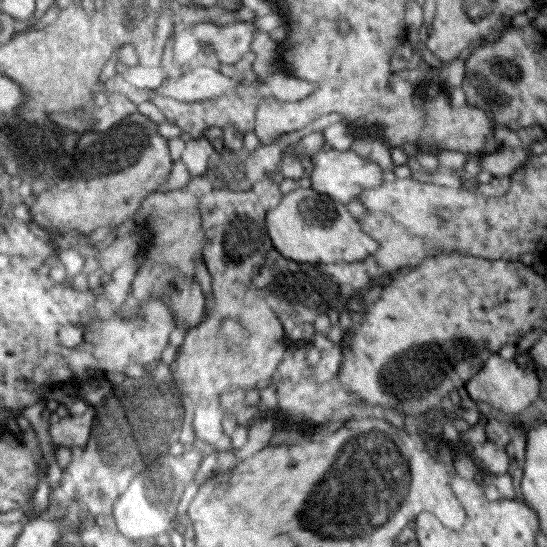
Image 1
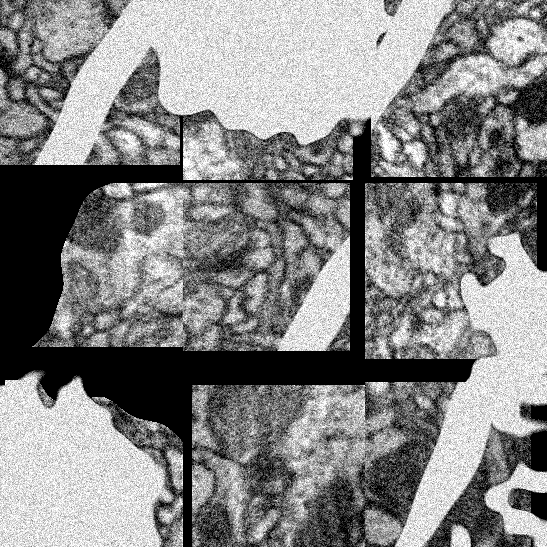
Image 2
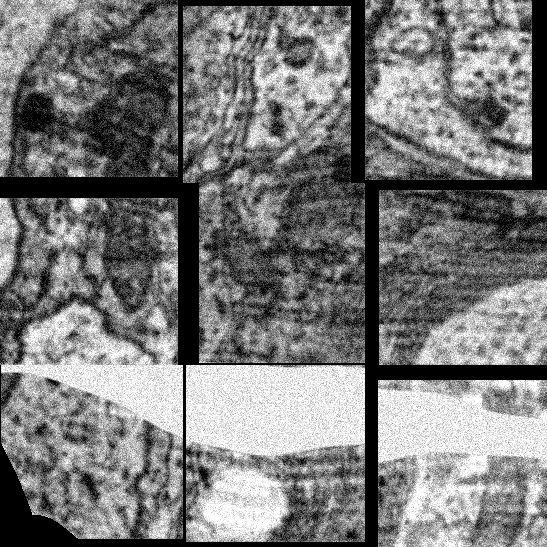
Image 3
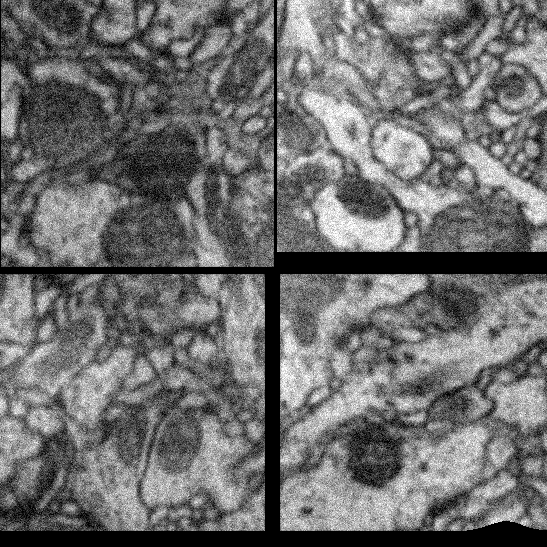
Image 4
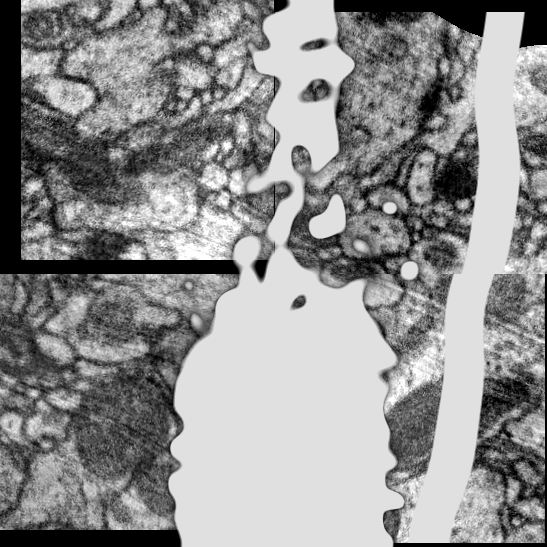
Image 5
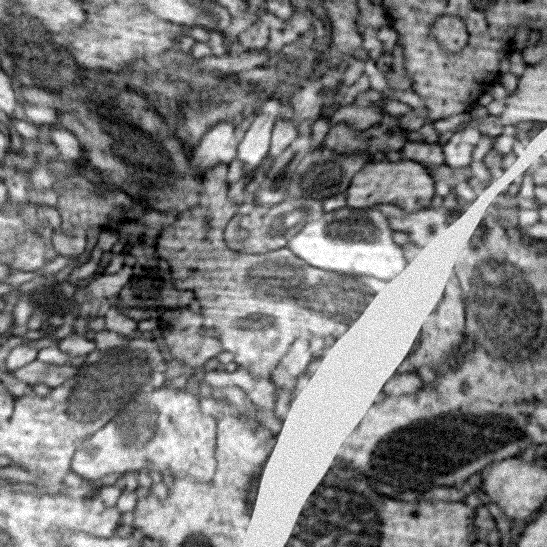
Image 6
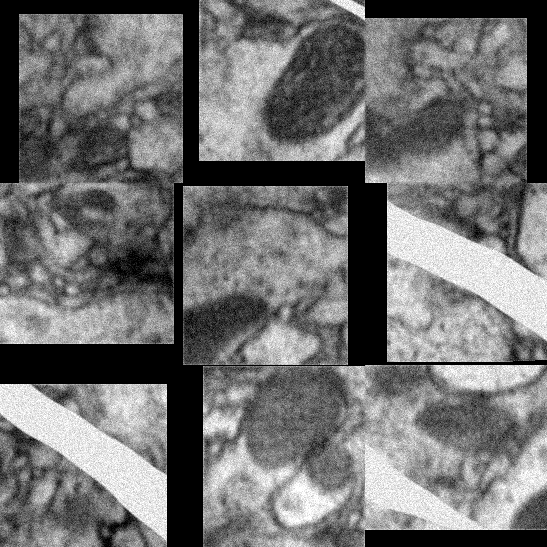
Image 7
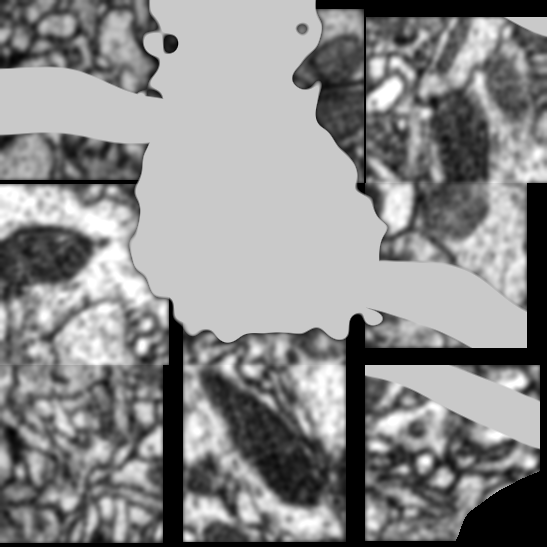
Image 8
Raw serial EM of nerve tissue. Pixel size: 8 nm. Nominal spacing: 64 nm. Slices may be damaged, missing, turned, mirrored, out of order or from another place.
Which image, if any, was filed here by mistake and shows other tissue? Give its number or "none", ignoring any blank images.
3

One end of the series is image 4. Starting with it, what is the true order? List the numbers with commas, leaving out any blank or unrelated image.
4, 2, 8, 6, 5, 7, 1

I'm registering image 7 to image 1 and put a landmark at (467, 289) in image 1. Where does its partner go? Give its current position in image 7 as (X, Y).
(242, 243)

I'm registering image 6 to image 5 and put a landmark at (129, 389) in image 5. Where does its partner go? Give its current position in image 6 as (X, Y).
(133, 344)

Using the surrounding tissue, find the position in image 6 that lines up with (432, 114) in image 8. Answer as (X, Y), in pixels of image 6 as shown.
(197, 166)

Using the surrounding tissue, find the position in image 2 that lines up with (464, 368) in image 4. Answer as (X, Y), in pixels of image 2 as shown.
(339, 491)

